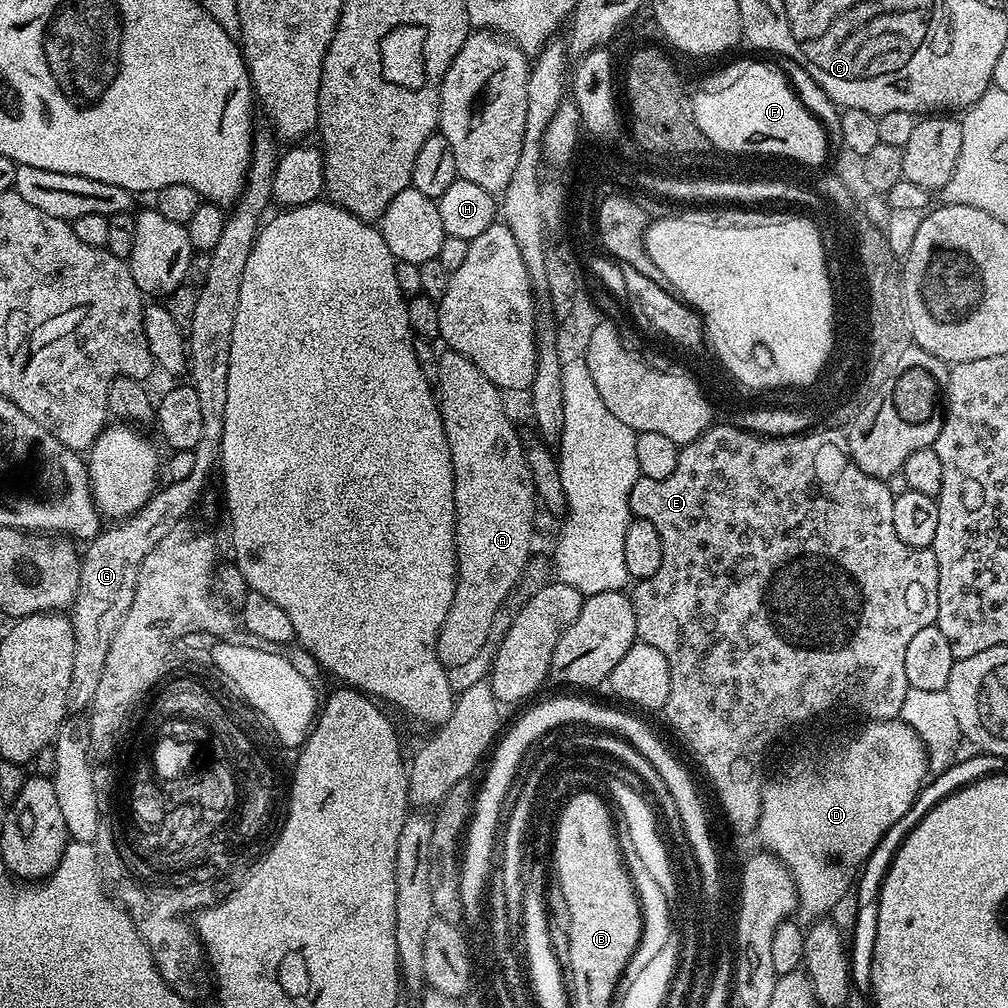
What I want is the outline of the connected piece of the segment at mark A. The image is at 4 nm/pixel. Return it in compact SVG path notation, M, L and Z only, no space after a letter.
M444 350L439 353L440 361L438 362L438 378L435 383L438 385L438 403L440 405L440 413L442 414L442 422L446 430L446 438L448 444L452 448L452 469L454 470L454 502L456 503L456 589L454 590L454 602L450 606L450 614L446 614L446 622L442 622L440 633L438 634L438 642L436 643L436 653L438 658L443 662L444 667L450 669L454 666L462 665L467 662L482 646L486 645L487 634L490 626L493 624L494 616L498 614L501 607L513 594L513 589L520 583L521 576L524 575L530 557L533 555L532 550L532 534L536 528L536 520L538 517L538 501L536 491L534 490L534 482L530 478L530 466L524 457L526 447L525 441L520 441L520 436L516 433L516 428L512 425L512 420L508 417L508 412L504 409L505 397L502 395L501 389L494 386L494 382L490 382L490 378L486 378L486 374L482 374L482 370L478 370L478 366L474 366L474 362L470 362L470 358L466 358L462 354L451 350Z

